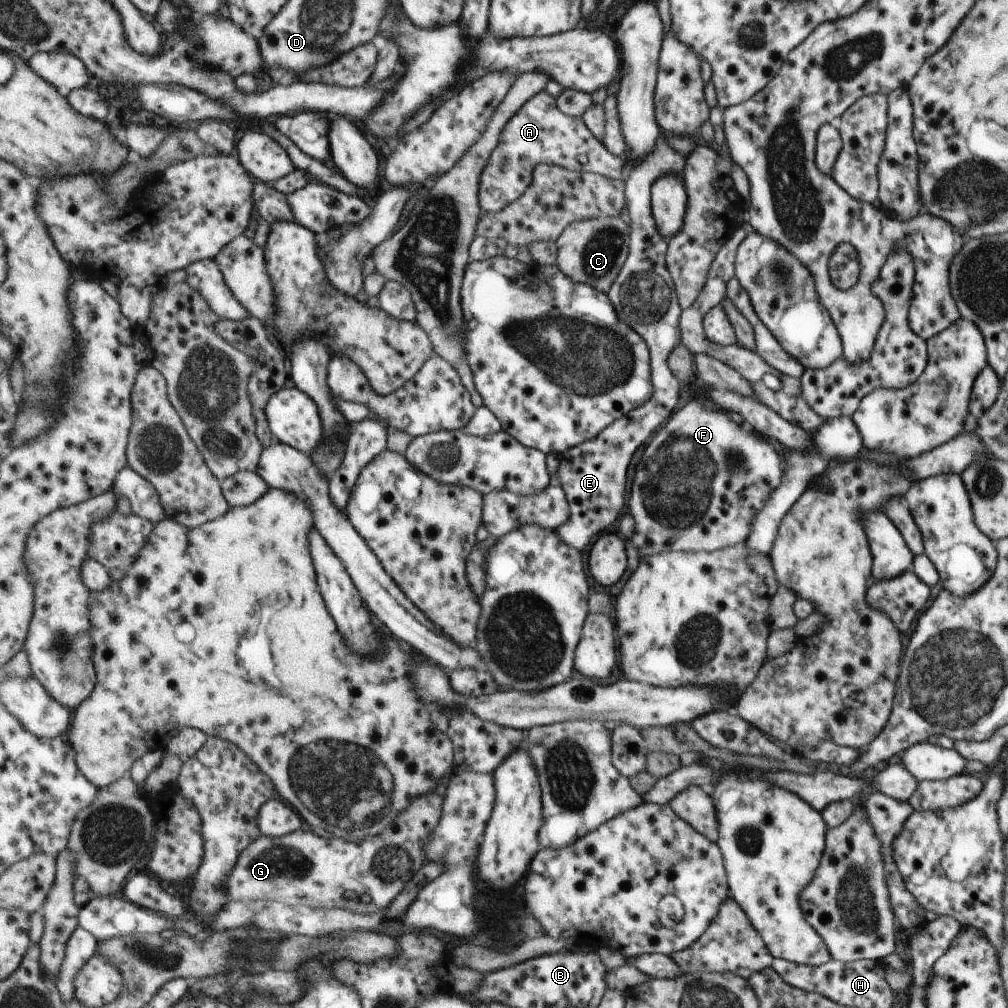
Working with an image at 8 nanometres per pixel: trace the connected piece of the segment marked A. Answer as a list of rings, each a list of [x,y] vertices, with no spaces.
[[[546,91],[533,96],[511,118],[485,166],[480,181],[480,204],[484,213],[499,213],[513,202],[519,201],[534,182],[534,171],[540,165],[555,165],[579,173],[599,174],[622,179],[626,160],[610,154],[602,142],[595,140],[580,117],[562,112],[558,100]]]

